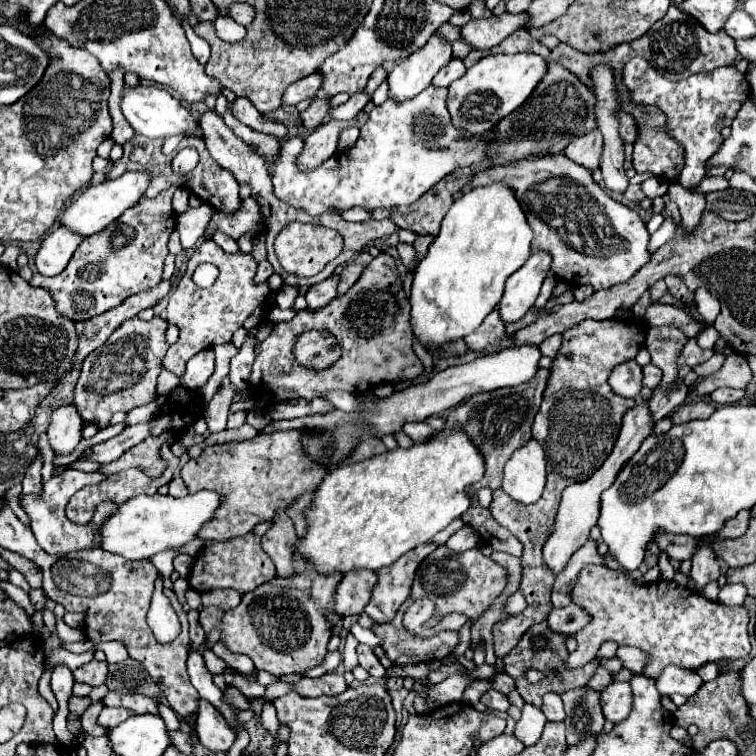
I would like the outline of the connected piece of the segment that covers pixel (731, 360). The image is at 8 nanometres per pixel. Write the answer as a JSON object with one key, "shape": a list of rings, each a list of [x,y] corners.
{"shape":[[[728,355],[722,369],[706,379],[702,379],[696,389],[690,393],[690,397],[698,397],[698,395],[708,395],[714,389],[720,387],[732,387],[732,389],[746,389],[748,383],[752,379],[752,371],[746,363],[744,357],[740,355]]]}

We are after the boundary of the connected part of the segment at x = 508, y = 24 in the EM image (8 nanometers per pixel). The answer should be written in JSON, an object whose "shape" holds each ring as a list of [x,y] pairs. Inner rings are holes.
{"shape":[[[504,13],[500,17],[468,21],[460,29],[460,35],[474,51],[488,53],[494,45],[498,45],[500,41],[504,41],[508,35],[512,35],[518,29],[522,29],[524,25],[526,25],[524,13],[522,15]]]}

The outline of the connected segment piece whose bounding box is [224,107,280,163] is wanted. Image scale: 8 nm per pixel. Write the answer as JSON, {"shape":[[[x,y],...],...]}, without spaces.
{"shape":[[[228,107],[226,113],[224,113],[224,121],[226,121],[226,125],[228,125],[238,137],[242,137],[248,145],[256,147],[256,151],[262,155],[262,157],[266,157],[268,163],[276,159],[276,155],[278,155],[278,151],[280,151],[276,139],[272,139],[272,137],[268,137],[268,135],[262,135],[262,133],[256,133],[256,131],[250,131],[244,123],[240,123],[240,121],[232,115],[230,107]]]}

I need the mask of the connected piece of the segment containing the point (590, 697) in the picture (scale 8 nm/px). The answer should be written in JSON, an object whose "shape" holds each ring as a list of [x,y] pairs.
{"shape":[[[586,687],[572,689],[562,693],[562,703],[566,711],[566,741],[568,745],[578,745],[588,735],[602,733],[602,709],[600,709],[600,693],[590,691]]]}

